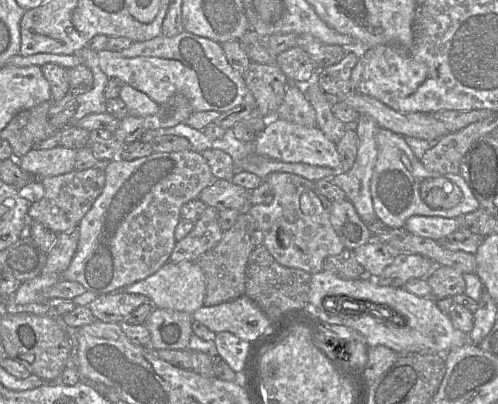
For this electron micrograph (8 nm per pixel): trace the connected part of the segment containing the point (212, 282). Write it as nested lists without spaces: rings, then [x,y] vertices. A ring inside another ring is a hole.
[[[249,212],[240,214],[235,224],[224,232],[222,239],[209,251],[199,257],[198,265],[205,275],[206,292],[204,306],[214,306],[245,295],[246,268],[252,251],[253,230],[259,228]]]

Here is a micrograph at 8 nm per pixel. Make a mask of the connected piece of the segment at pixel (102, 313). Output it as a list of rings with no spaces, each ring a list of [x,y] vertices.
[[[111,292],[98,295],[88,307],[95,318],[106,323],[125,322],[126,317],[143,304],[150,303],[142,294]]]

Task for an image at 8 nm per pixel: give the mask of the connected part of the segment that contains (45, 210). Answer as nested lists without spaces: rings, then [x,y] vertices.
[[[102,165],[86,170],[73,170],[69,173],[40,179],[45,189],[44,197],[32,203],[28,211],[28,222],[38,222],[55,233],[71,231],[78,227],[84,215],[92,207],[105,185],[105,172]]]

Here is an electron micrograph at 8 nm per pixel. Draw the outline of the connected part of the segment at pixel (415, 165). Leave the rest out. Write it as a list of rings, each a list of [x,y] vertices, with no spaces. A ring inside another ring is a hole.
[[[379,128],[376,133],[376,144],[378,149],[377,161],[371,178],[371,196],[376,216],[386,225],[392,228],[404,228],[406,221],[414,215],[443,218],[462,218],[462,216],[479,209],[480,204],[472,193],[463,177],[458,174],[440,173],[428,170],[416,158],[412,149],[406,143],[402,135],[390,130]],[[402,155],[405,155],[411,163],[411,172],[402,162]],[[444,177],[454,182],[462,191],[462,201],[451,209],[433,209],[421,198],[420,185],[430,178]]]

